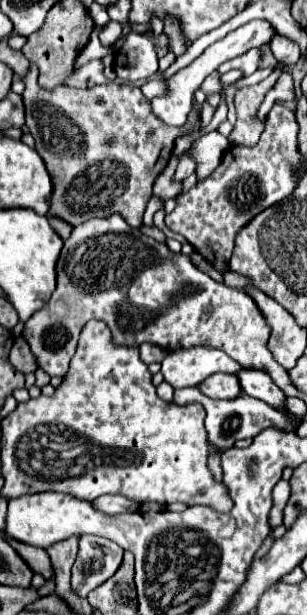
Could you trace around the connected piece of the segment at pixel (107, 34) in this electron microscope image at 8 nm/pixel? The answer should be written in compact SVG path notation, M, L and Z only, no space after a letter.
M113 21L107 23L107 25L103 27L103 31L99 33L99 39L101 39L101 45L103 45L103 47L113 45L113 39L117 39L117 37L119 37L119 27L113 27Z

